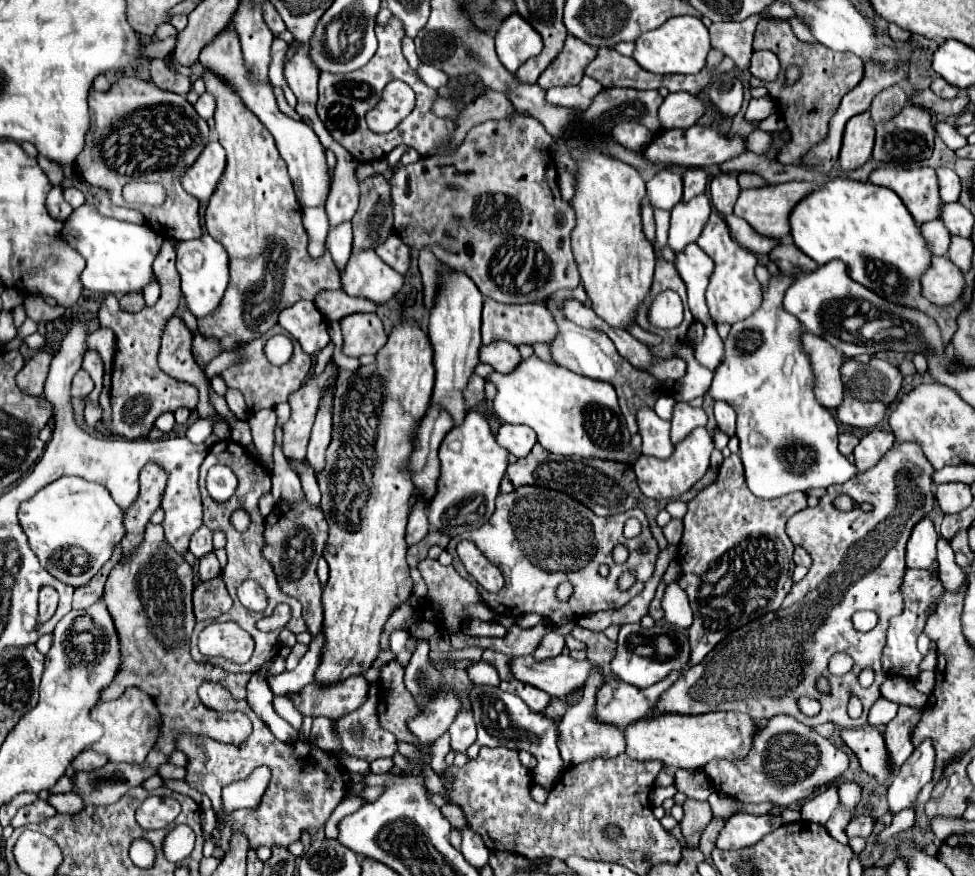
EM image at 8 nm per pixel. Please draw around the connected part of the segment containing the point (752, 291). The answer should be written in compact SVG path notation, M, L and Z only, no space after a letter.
M712 210L696 244L704 252L708 252L708 256L715 264L714 274L710 276L710 284L706 290L706 300L708 300L708 308L710 308L714 322L716 324L722 324L722 322L736 324L738 321L746 320L746 316L752 316L752 312L758 310L758 306L762 304L762 286L754 276L754 268L758 264L756 256L750 250L742 248L730 236L726 222L722 220L722 216L716 210Z

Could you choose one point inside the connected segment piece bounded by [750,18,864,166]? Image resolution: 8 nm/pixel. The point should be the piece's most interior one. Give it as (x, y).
(806, 106)

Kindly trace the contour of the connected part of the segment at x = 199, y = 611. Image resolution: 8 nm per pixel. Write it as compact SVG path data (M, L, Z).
M220 576L200 582L194 588L194 616L196 620L218 618L232 608L232 598L226 592L226 584Z

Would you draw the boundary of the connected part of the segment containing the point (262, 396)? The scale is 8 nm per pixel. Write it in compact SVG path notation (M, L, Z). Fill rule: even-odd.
M274 326L270 328L270 332L266 332L266 338L258 338L258 340L250 340L250 344L238 344L238 348L232 348L230 352L236 352L240 356L240 362L236 362L234 366L226 368L220 376L222 380L228 384L228 388L238 388L242 394L244 394L244 400L249 412L258 412L262 408L274 408L276 404L280 402L286 402L288 400L288 394L292 394L294 390L298 390L304 382L304 378L308 376L310 372L310 366L312 366L312 360L306 352L302 352L300 344L296 338L292 338L292 344L294 344L294 354L290 358L288 364L284 366L272 366L264 352L262 352L262 346L264 342L274 336L274 334L288 334L282 326Z

